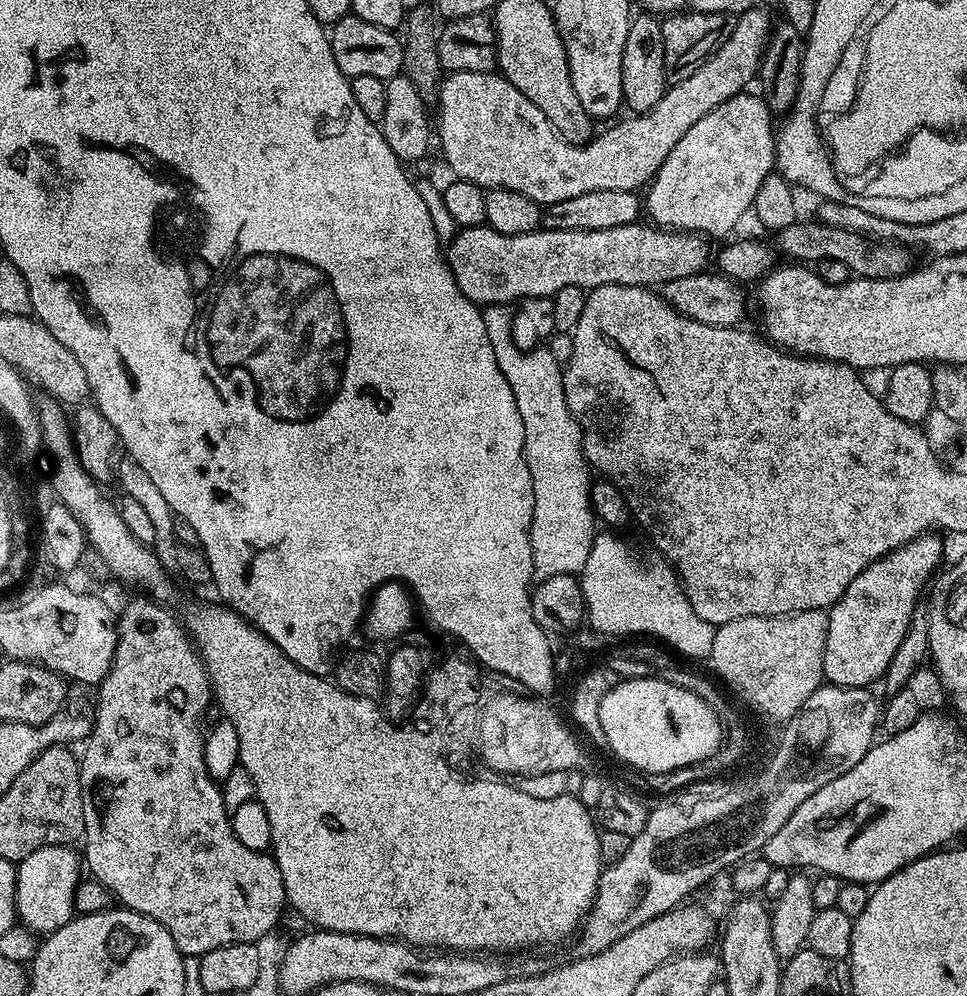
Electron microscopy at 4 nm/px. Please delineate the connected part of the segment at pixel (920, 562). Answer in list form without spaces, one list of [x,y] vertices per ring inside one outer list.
[[[936,534],[915,536],[901,548],[895,548],[866,566],[862,574],[858,574],[858,578],[854,578],[854,582],[846,586],[839,602],[832,605],[828,612],[828,633],[824,651],[824,678],[827,683],[837,684],[840,688],[868,688],[875,680],[877,683],[884,676],[910,626],[911,615],[914,614],[917,604],[921,603],[920,591],[924,588],[924,580],[931,578],[932,571],[934,576],[941,567],[940,555],[944,552],[944,544],[932,535]]]

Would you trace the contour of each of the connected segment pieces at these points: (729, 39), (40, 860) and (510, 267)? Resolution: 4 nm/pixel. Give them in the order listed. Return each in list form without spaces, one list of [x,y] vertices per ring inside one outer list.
[[[759,6],[747,8],[735,17],[734,23],[731,25],[730,31],[720,45],[716,47],[715,52],[698,66],[698,70],[694,70],[694,74],[690,74],[690,78],[682,78],[682,82],[665,87],[662,98],[658,98],[658,102],[648,112],[639,114],[628,114],[625,120],[617,119],[613,128],[608,128],[604,133],[597,135],[588,141],[587,144],[571,144],[566,142],[556,133],[555,128],[546,118],[546,114],[542,114],[542,110],[538,110],[538,106],[534,106],[534,102],[530,102],[530,98],[526,98],[526,94],[522,94],[522,90],[518,90],[511,84],[508,79],[495,71],[490,72],[454,72],[443,77],[442,83],[438,88],[438,105],[440,109],[434,112],[434,132],[438,137],[440,135],[440,148],[444,151],[444,160],[452,167],[451,175],[453,177],[469,180],[475,184],[479,184],[481,188],[487,190],[490,188],[505,188],[506,190],[518,190],[518,194],[526,194],[526,198],[530,198],[534,203],[541,206],[547,206],[554,202],[566,202],[566,198],[578,198],[578,194],[590,194],[594,190],[626,190],[627,192],[636,192],[651,184],[656,171],[662,166],[662,162],[666,162],[666,158],[670,154],[670,150],[674,150],[674,146],[682,138],[682,134],[686,134],[686,130],[690,130],[690,126],[694,126],[694,122],[698,122],[698,118],[702,118],[706,114],[710,114],[710,110],[714,110],[722,102],[726,102],[730,98],[734,98],[739,92],[745,91],[749,87],[748,83],[757,79],[760,70],[760,59],[764,57],[764,47],[768,41],[768,35],[772,32],[774,20],[768,17],[768,12]]]
[[[42,846],[16,864],[16,915],[33,934],[56,932],[74,919],[74,894],[82,879],[82,856],[75,847]]]
[[[648,222],[614,226],[610,230],[537,230],[530,234],[503,236],[492,228],[460,228],[446,244],[448,268],[458,282],[458,290],[478,306],[507,304],[529,297],[552,297],[562,286],[578,286],[591,290],[607,284],[652,288],[674,278],[690,278],[690,274],[705,271],[710,264],[709,241],[695,232],[677,232]]]

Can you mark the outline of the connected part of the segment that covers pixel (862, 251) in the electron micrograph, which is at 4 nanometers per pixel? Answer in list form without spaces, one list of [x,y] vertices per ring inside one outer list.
[[[797,222],[775,233],[774,244],[781,257],[792,262],[815,265],[817,260],[834,258],[837,262],[846,262],[853,277],[865,280],[885,280],[895,276],[906,276],[913,267],[913,253],[902,244],[886,244],[868,240],[862,234],[850,230],[838,230],[819,222]]]

